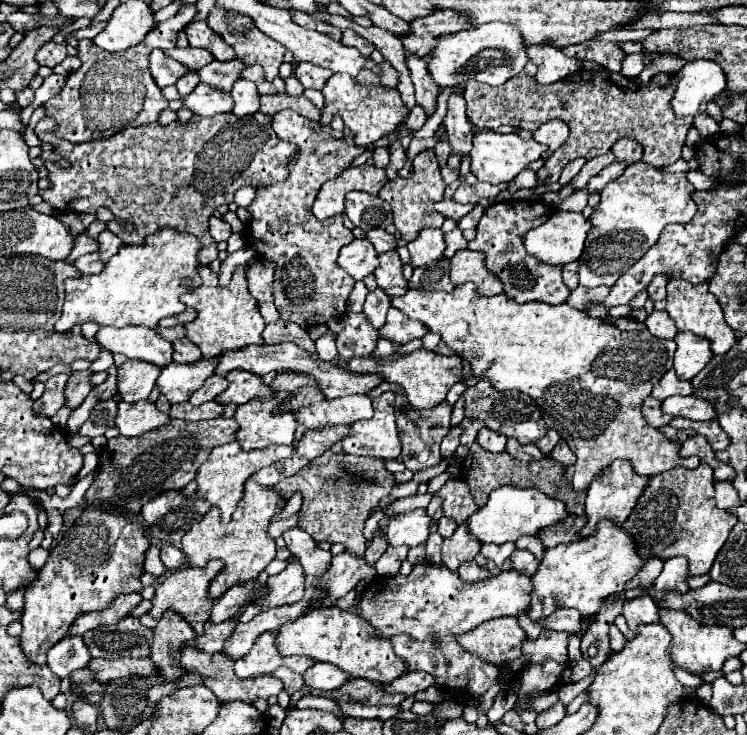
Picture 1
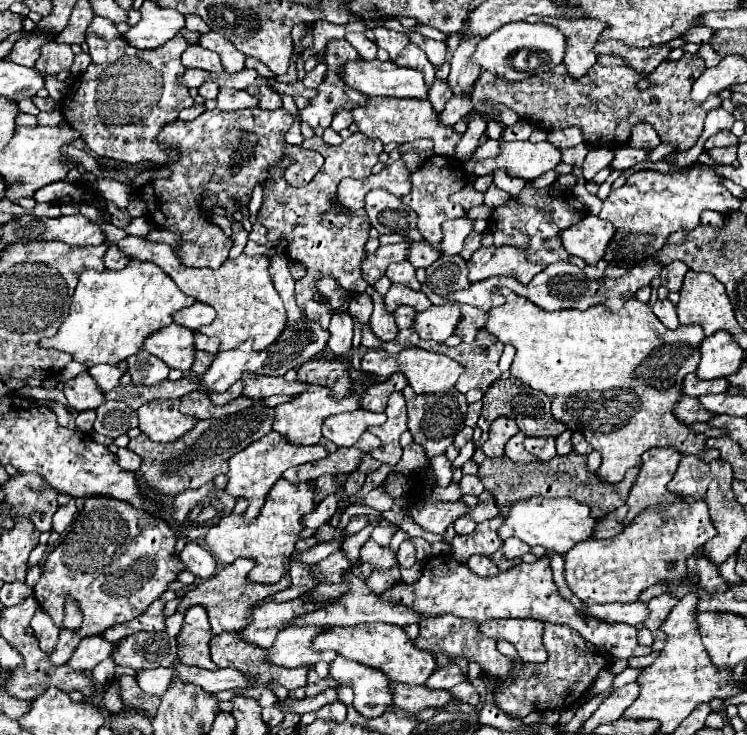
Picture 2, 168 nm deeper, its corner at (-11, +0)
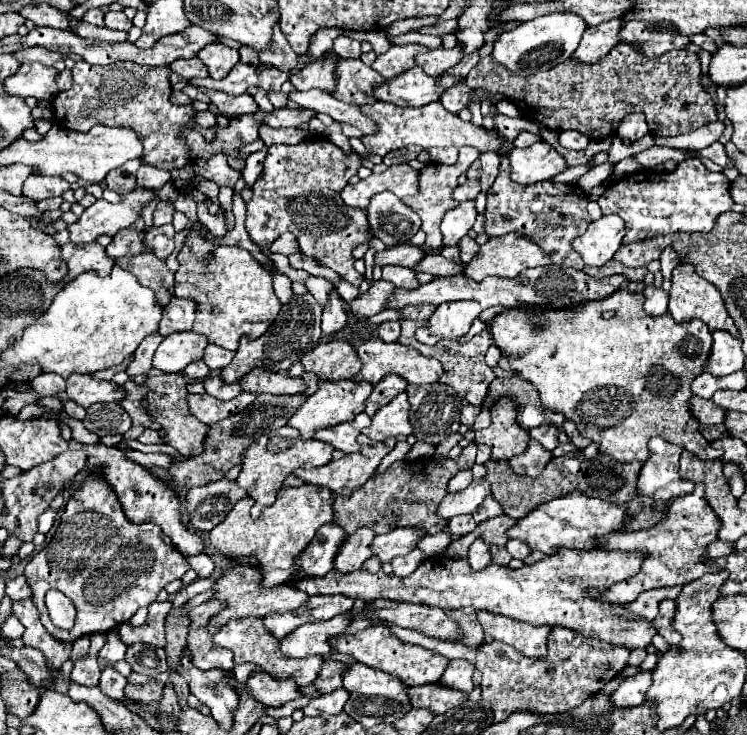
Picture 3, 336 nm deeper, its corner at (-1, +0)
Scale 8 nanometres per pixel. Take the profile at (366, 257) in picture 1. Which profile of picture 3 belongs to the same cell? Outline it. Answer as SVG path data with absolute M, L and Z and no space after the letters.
M394 245L386 247L384 251L376 251L374 255L374 265L384 267L384 265L402 265L402 267L414 267L424 255L422 247L412 247L412 245Z

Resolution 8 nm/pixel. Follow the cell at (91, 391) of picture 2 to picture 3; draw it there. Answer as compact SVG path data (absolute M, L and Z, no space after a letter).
M74 373L66 379L66 393L74 403L86 409L92 403L122 399L122 389L112 381L98 381L90 375L80 375L80 373Z

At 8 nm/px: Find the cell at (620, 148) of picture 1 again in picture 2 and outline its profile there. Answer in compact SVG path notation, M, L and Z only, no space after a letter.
M638 123L632 127L632 135L630 135L630 141L628 145L630 147L658 147L660 143L660 137L658 133L652 129L652 125L648 123Z

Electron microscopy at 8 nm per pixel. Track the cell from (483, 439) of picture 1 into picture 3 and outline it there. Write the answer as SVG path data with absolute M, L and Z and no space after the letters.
M530 439L526 451L522 455L514 455L508 463L512 467L514 473L518 475L530 475L530 477L538 477L544 469L544 465L550 461L552 453L542 449L540 443L536 443L534 439Z

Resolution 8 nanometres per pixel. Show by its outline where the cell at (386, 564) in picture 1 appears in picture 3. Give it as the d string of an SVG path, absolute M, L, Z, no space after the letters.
M414 549L410 551L410 555L402 555L402 557L394 557L392 559L392 569L394 569L394 575L398 577L406 577L410 573L414 573L418 569L418 565L426 559L426 555L420 551L420 549Z

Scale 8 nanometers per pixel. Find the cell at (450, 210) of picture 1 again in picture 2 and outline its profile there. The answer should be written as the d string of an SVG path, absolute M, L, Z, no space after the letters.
M468 183L462 191L458 191L456 195L452 195L452 201L454 201L454 203L460 203L460 205L468 211L468 209L472 209L472 207L484 203L484 193L476 191L476 189Z

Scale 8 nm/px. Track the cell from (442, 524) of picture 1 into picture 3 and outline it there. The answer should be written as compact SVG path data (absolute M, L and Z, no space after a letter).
M456 515L454 519L448 521L448 533L450 533L452 537L466 535L466 533L470 533L474 527L476 527L476 523L474 523L472 515Z

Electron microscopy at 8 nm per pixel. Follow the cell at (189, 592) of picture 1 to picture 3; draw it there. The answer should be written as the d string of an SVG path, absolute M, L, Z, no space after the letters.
M236 563L234 567L226 569L222 573L220 579L214 581L212 585L212 599L218 599L218 601L224 601L226 607L214 615L214 619L210 619L208 623L208 631L214 635L222 625L226 625L230 619L242 619L242 617L264 617L266 613L272 613L272 611L290 611L290 609L296 609L300 605L304 605L308 601L308 595L298 591L296 587L288 587L288 585L278 585L274 589L266 589L260 585L260 571L256 567L250 567L246 563Z

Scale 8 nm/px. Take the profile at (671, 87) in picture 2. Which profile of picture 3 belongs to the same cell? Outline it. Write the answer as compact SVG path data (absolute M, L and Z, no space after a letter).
M618 43L594 65L568 59L566 63L558 63L550 71L536 75L510 73L490 57L484 57L468 73L466 85L470 89L484 87L490 93L502 93L518 107L522 117L554 131L576 129L590 141L616 135L622 117L634 111L644 113L650 133L658 137L690 133L718 119L712 97L700 85L698 55L686 49L668 51L650 61L636 47Z

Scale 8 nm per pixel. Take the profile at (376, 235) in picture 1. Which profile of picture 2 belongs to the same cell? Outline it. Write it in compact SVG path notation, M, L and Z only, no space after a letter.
M418 241L418 243L412 243L410 245L410 263L416 267L416 269L426 269L430 267L436 259L440 259L440 251L436 247L432 247L430 243L426 241Z

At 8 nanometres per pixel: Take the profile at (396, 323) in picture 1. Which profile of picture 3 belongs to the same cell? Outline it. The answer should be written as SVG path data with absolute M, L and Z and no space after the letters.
M476 301L442 303L434 309L434 315L430 315L428 325L416 329L416 339L426 345L434 345L440 339L456 339L470 329L478 315L480 305Z

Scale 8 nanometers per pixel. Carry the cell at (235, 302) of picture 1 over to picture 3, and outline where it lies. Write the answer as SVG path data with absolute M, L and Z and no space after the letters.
M194 231L187 234L184 247L178 253L180 267L176 271L174 295L180 299L196 301L198 309L192 327L194 333L206 335L208 341L214 345L236 351L242 335L254 341L272 325L282 303L274 295L270 273L246 249L222 245L212 249L214 253L212 263L202 263L200 255L197 259L197 246L212 244L203 238L201 234Z

